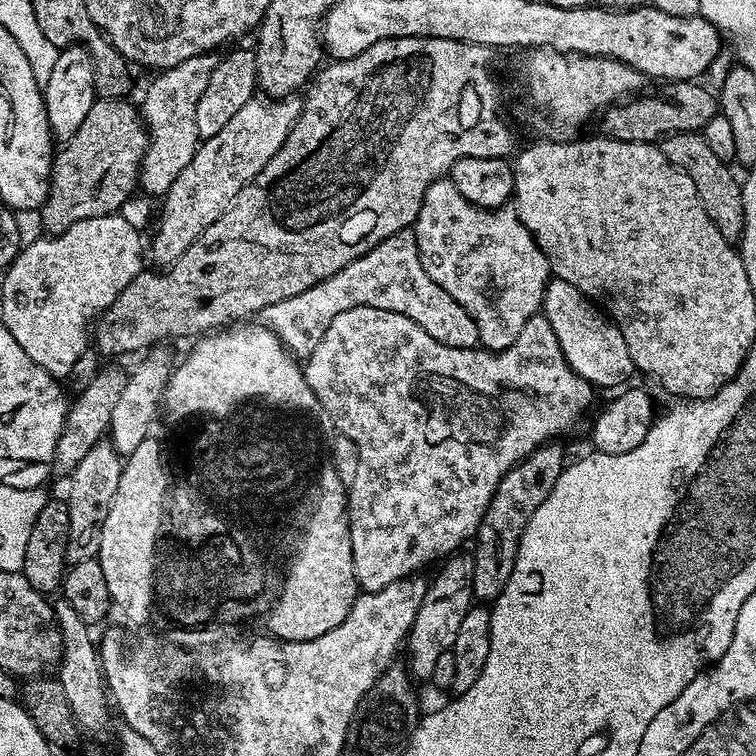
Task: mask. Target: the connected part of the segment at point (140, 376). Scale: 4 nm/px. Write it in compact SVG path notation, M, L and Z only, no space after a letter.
M153 345L140 361L129 371L126 387L118 396L117 405L114 406L114 413L111 415L109 424L110 442L115 446L116 451L122 456L133 453L139 443L149 439L150 428L156 418L163 401L164 389L167 388L168 379L174 368L174 359L167 345Z

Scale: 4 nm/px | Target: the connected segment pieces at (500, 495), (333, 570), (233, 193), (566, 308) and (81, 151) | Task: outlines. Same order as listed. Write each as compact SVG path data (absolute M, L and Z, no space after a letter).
M560 442L540 444L529 456L519 460L505 474L502 482L498 482L474 537L476 552L474 551L472 556L474 562L472 596L477 601L496 601L502 594L506 582L510 582L510 574L514 570L514 558L518 554L526 522L530 522L534 510L538 510L538 506L546 502L550 490L554 490L554 482L562 475L565 467L564 448Z
M324 471L324 494L299 551L296 572L288 585L279 589L268 616L268 628L278 640L306 642L334 630L350 614L358 585L350 550L348 529L348 493L342 479L333 471Z
M296 94L279 98L253 98L250 102L246 102L246 106L242 106L242 110L238 110L238 114L234 114L234 118L230 118L230 122L226 122L226 126L222 126L222 130L218 130L218 134L214 134L214 138L203 141L197 147L194 158L190 158L190 163L186 165L186 170L182 170L182 174L174 178L174 186L170 186L170 190L164 193L162 197L164 205L161 208L159 205L152 248L150 244L150 260L151 263L152 260L156 263L153 265L167 266L182 258L182 254L190 250L198 234L202 234L206 226L214 226L214 222L222 218L222 214L232 205L234 198L238 198L238 190L249 184L262 170L262 166L266 166L266 162L270 162L270 158L278 154L282 142L286 142L294 122L300 117L301 107L301 97Z
M549 279L541 304L568 365L593 387L621 387L635 373L629 347L616 324L599 307L565 279Z
M97 98L94 106L90 106L90 114L82 118L82 126L78 126L78 134L63 145L64 148L55 153L52 162L52 179L48 181L48 197L44 199L44 229L48 234L64 232L74 222L82 222L86 218L102 218L119 213L120 208L137 191L140 179L140 164L148 149L148 129L144 126L142 112L131 104L131 99L105 100Z

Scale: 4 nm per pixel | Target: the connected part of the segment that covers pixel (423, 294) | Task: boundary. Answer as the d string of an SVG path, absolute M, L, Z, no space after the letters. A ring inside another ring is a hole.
M408 230L386 238L378 246L374 246L374 250L359 256L330 278L310 286L310 290L294 294L294 298L286 298L274 306L266 306L262 313L262 323L284 343L284 347L293 356L307 358L314 346L318 346L322 334L326 334L329 322L342 314L342 310L354 310L354 306L374 306L378 310L394 310L394 314L406 314L406 318L418 322L418 326L422 326L422 330L426 330L430 338L451 348L474 348L478 344L474 318L470 318L470 314L466 314L466 310L458 306L458 302L450 298L450 294L446 294L446 290L442 290L442 286L438 286L438 282L434 282L430 274L426 274L420 261L420 253L416 250L416 237Z

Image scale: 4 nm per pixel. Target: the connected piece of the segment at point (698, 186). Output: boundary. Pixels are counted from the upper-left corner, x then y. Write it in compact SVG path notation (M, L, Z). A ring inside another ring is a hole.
M679 132L673 136L665 136L658 144L660 153L678 170L690 174L690 182L694 182L694 190L698 190L698 198L702 202L702 210L710 214L710 222L718 226L718 234L733 242L739 241L744 229L745 213L742 210L742 184L731 171L729 165L722 162L706 146L706 138L700 132Z

